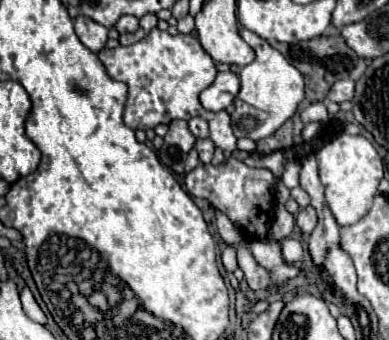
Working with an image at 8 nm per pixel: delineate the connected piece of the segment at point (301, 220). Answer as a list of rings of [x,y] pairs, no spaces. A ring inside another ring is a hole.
[[[307,206],[307,208],[299,210],[299,214],[297,214],[297,226],[301,228],[303,234],[311,234],[313,232],[313,228],[317,226],[317,214],[315,214],[313,206]]]

